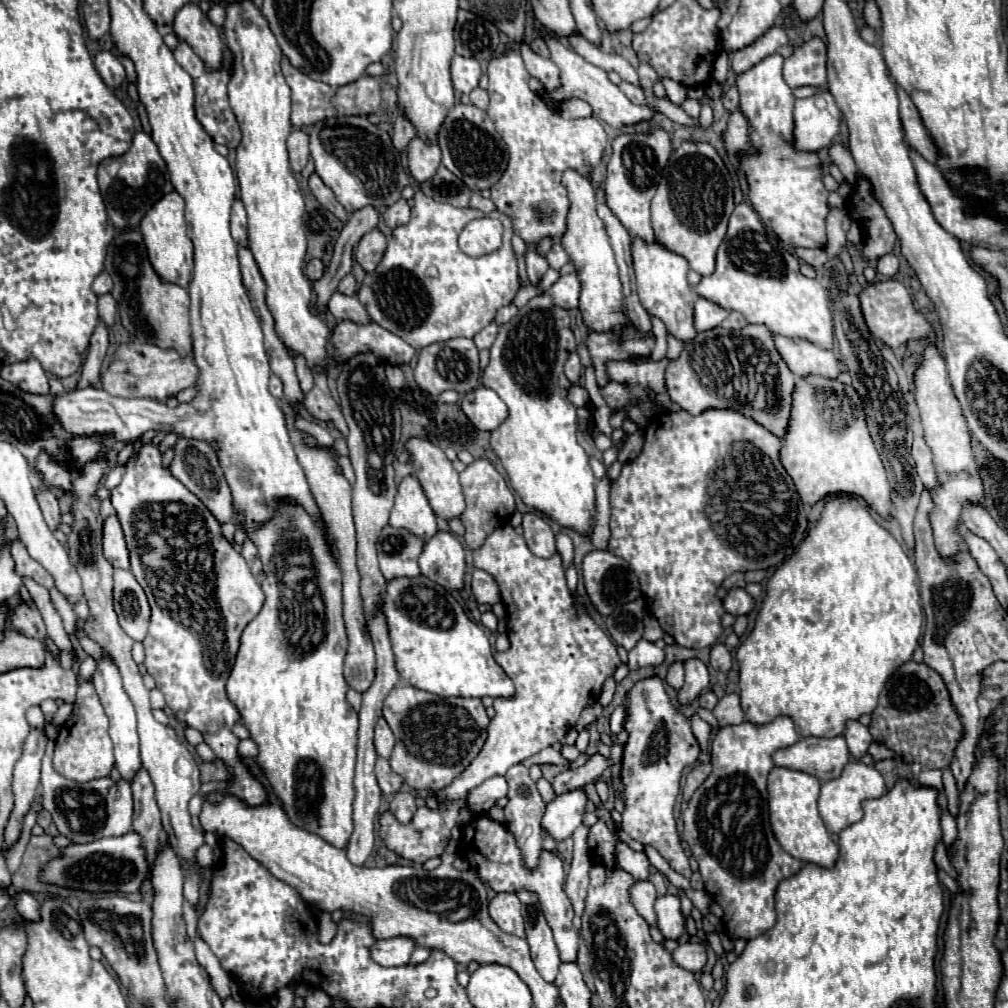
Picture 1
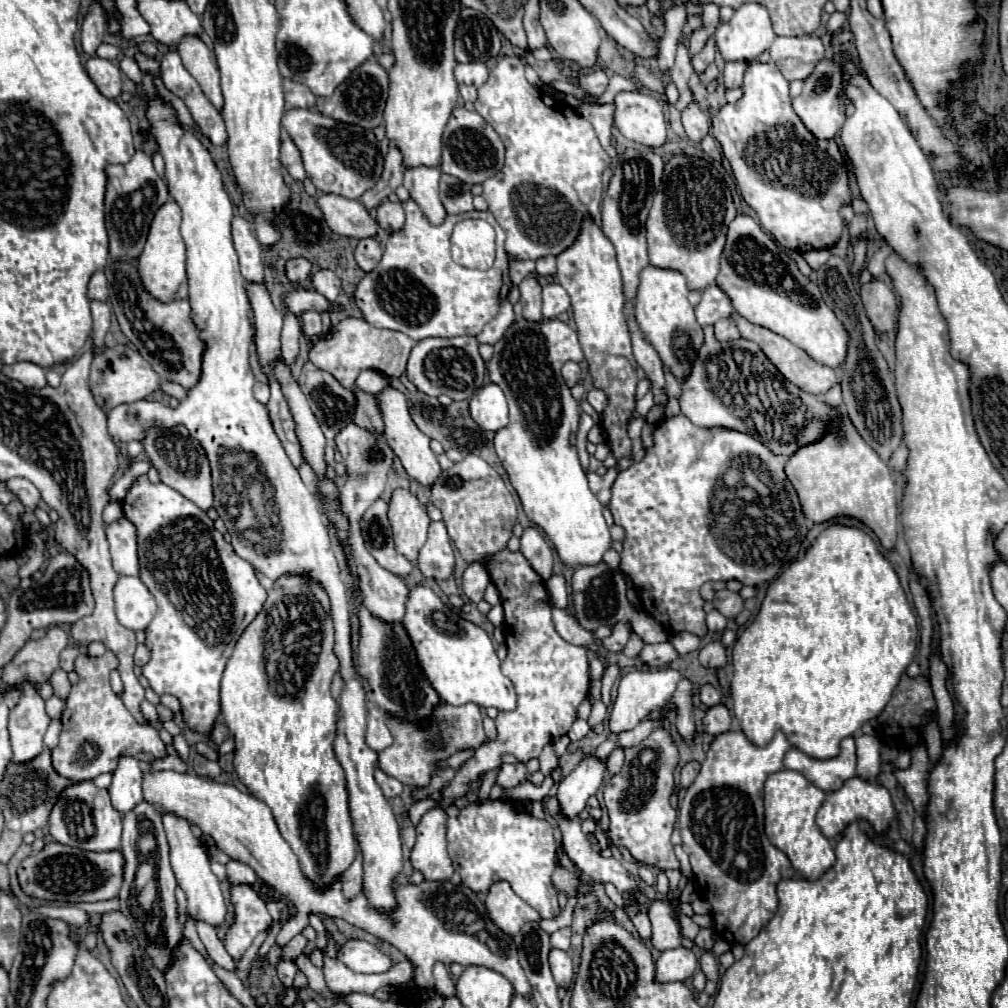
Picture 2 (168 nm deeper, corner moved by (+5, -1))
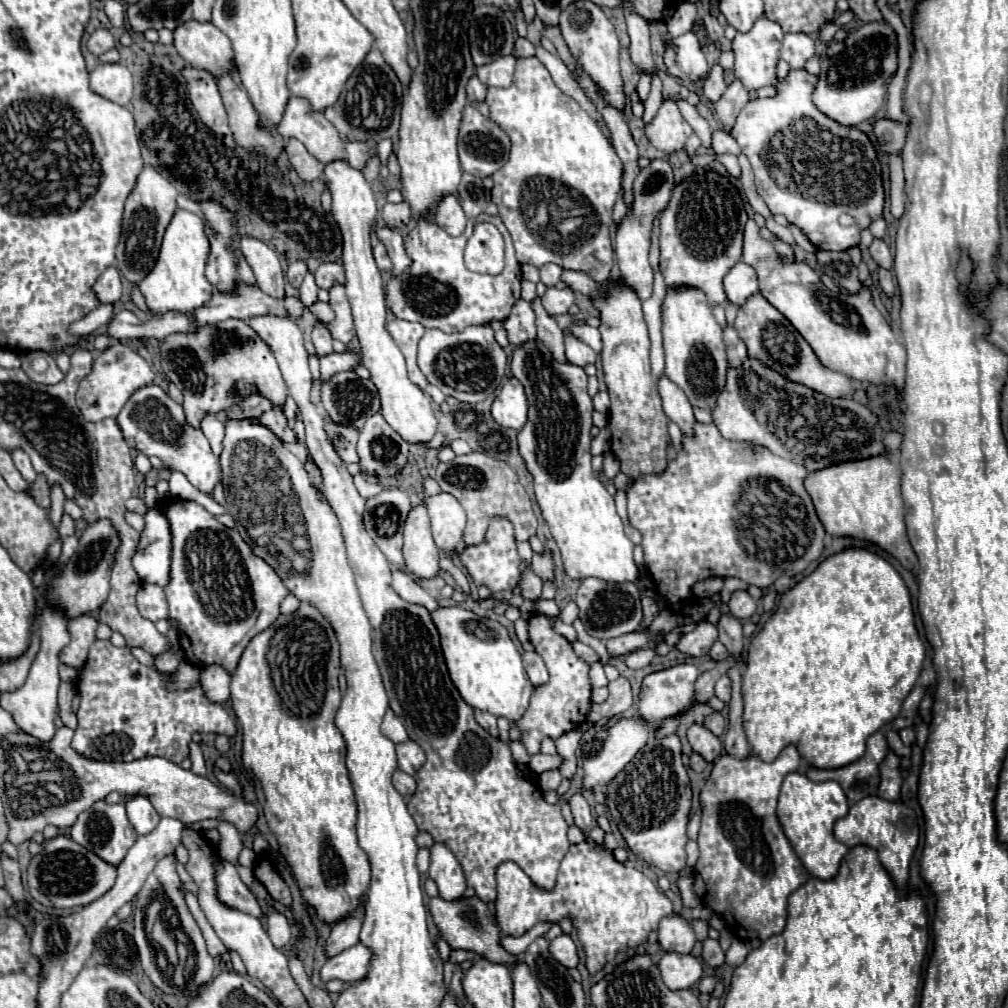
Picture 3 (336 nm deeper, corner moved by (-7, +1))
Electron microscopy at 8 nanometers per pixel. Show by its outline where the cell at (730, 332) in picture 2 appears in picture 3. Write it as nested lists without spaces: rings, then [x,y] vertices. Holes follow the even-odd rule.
[[[726,327],[724,329],[724,345],[726,345],[730,367],[738,367],[738,365],[742,365],[742,361],[746,361],[746,357],[748,357],[746,355],[746,345],[738,337],[734,327]]]

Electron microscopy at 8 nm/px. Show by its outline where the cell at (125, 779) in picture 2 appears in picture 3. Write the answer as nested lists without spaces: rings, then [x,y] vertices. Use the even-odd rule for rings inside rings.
[[[142,795],[130,797],[126,801],[126,811],[128,811],[128,819],[134,825],[138,835],[148,835],[160,821],[160,815],[154,811],[152,803]]]

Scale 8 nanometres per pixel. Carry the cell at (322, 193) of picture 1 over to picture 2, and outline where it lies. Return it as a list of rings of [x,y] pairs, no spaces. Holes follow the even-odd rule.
[[[320,193],[316,197],[316,203],[322,209],[328,227],[338,235],[364,239],[376,235],[378,231],[378,223],[374,221],[374,217],[366,213],[360,201],[350,201],[340,195]]]

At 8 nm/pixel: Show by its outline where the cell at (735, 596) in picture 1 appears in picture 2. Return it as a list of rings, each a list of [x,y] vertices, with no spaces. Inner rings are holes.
[[[718,591],[718,595],[714,597],[714,607],[724,615],[724,617],[736,617],[742,609],[744,609],[744,599],[734,593],[734,591]]]

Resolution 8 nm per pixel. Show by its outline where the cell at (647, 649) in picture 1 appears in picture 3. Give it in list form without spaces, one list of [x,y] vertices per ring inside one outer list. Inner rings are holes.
[[[700,621],[694,631],[686,633],[680,637],[678,641],[678,649],[690,657],[702,657],[710,651],[712,643],[718,641],[718,629],[716,625],[708,623],[708,621]]]

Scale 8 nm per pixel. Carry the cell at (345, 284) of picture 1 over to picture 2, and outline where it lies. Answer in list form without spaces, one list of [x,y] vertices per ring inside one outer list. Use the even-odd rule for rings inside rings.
[[[320,269],[312,275],[312,285],[318,293],[322,293],[330,301],[334,301],[342,291],[342,281],[338,279],[338,275],[326,269]]]

